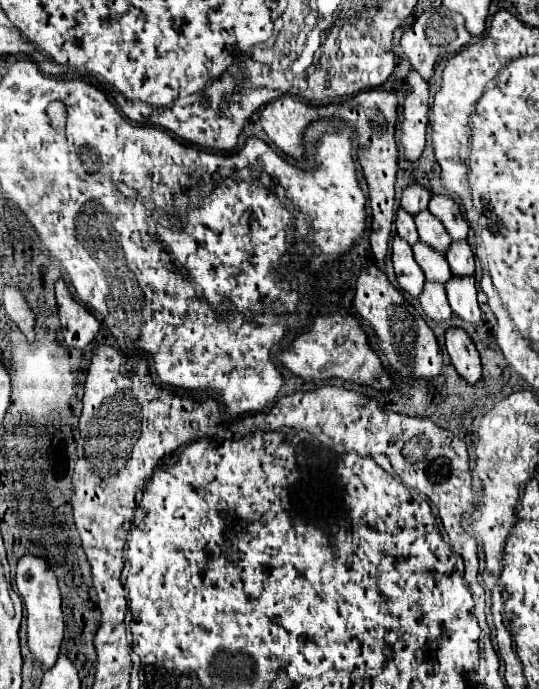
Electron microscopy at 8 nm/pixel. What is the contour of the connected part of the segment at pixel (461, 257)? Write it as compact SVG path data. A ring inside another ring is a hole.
M466 239L462 243L452 243L450 251L446 251L446 259L450 263L452 275L472 275L474 273L474 255Z

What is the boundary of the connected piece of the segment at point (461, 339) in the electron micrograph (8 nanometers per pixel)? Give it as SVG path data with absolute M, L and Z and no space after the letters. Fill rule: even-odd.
M450 327L446 329L446 349L450 353L450 359L456 367L456 371L468 381L478 383L482 377L482 365L480 365L480 353L472 341L472 337L460 329Z

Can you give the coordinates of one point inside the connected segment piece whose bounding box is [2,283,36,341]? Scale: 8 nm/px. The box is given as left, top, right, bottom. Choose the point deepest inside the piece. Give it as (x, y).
(13, 300)

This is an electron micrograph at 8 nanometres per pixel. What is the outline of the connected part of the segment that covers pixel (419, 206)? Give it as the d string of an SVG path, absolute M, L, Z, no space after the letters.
M412 181L402 189L402 207L412 215L426 209L428 201L430 201L430 191L418 181Z

